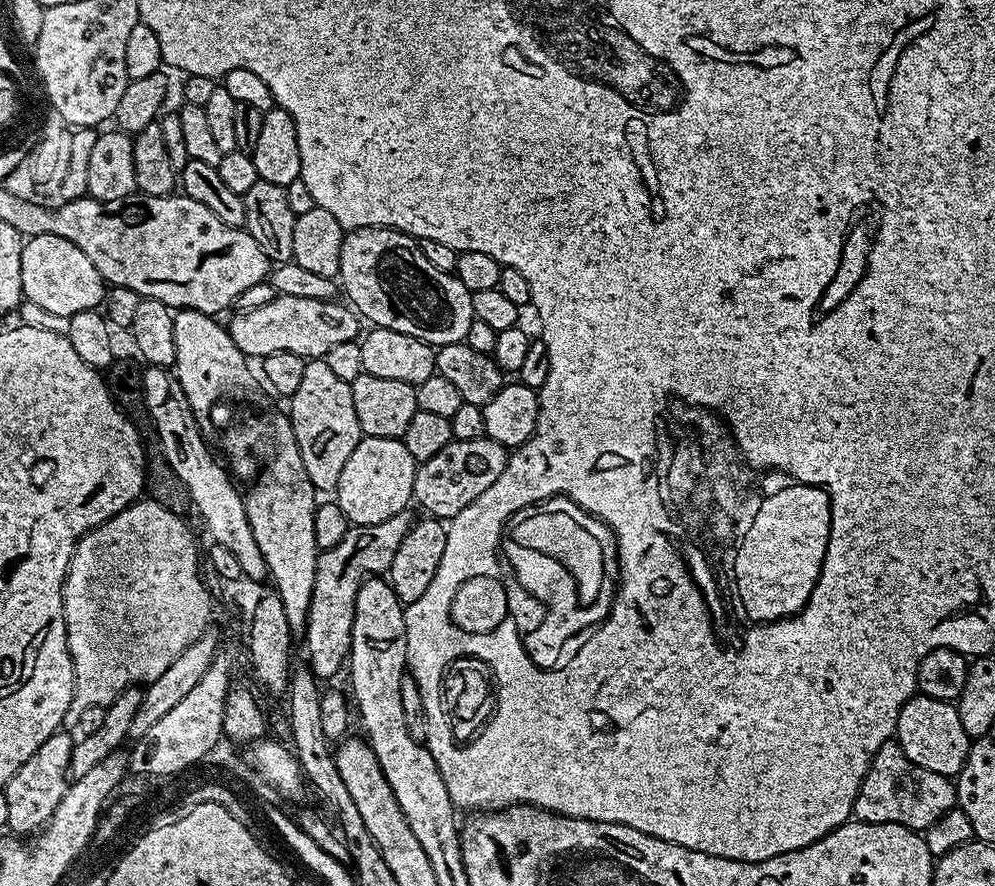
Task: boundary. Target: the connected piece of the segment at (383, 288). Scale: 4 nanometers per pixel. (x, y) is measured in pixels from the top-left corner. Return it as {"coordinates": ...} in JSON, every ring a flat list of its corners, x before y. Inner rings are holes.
{"coordinates":[[353,228,343,233,338,284,343,295,344,292,348,295,347,303,365,321,368,319,369,325,377,328,398,331,400,334,409,335,433,346,463,341,474,319,471,295,463,290,457,291,456,300,445,305,437,291,438,288,403,258,400,247,403,237,404,233,396,231,395,228]]}

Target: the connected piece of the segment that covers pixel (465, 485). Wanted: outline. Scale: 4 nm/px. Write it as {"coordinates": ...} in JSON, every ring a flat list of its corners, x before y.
{"coordinates":[[483,438,474,441,460,441,452,439,448,445,442,447,438,454,434,454,428,461,421,463,414,474,412,500,425,508,429,517,441,522,451,521,470,502,474,502,494,482,498,482,498,474,508,464,509,455,500,444]]}

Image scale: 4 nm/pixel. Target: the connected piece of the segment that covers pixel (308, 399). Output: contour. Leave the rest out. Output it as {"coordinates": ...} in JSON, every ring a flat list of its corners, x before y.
{"coordinates":[[324,358,309,359,295,394,288,400,288,417,307,477,321,493,335,491,342,469,363,437,350,385,333,373]]}

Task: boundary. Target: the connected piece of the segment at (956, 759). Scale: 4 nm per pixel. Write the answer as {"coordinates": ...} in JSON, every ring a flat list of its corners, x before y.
{"coordinates":[[913,694,902,706,902,710,898,714,894,740,895,743,902,746,906,758,910,758,910,762,914,762,918,766,926,766,926,770,934,770,934,774,942,774,949,778,960,775,970,747,970,737,966,734,966,730,962,730,962,718,958,718,955,703,947,704,938,698,930,698,919,694]]}

